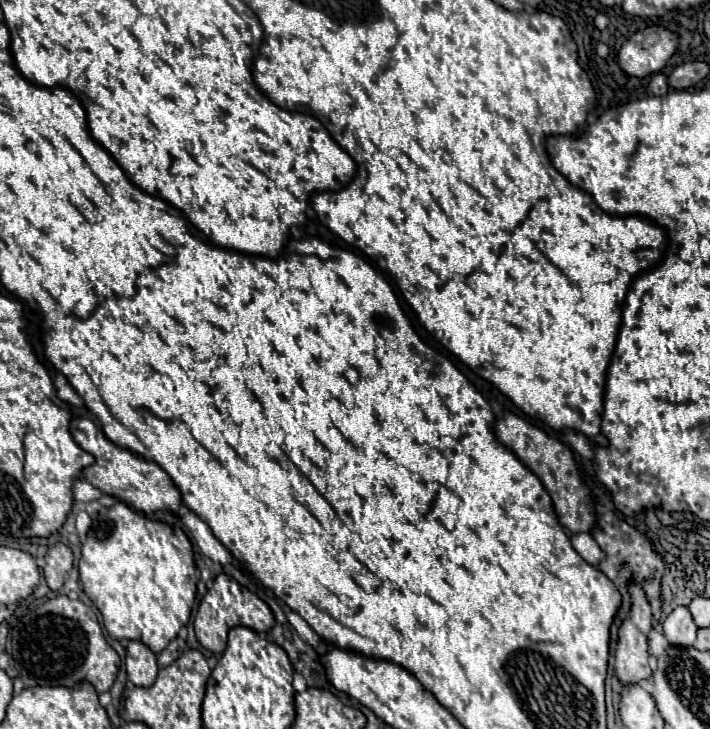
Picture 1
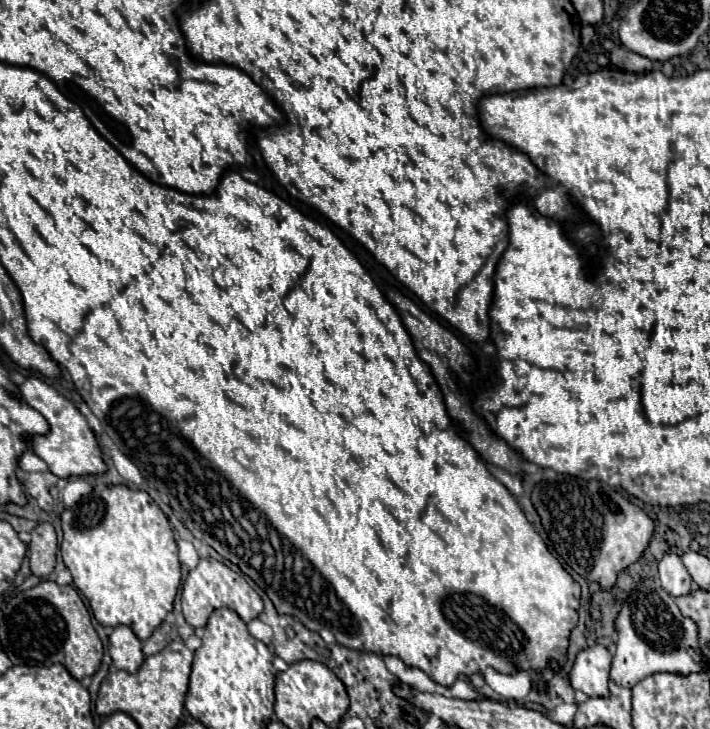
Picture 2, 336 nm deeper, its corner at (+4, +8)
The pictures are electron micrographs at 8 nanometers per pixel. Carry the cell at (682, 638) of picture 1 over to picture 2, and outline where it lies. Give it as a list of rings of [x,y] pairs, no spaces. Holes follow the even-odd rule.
[[[669,554],[659,562],[659,582],[673,598],[687,596],[691,592],[691,576],[687,574],[681,558],[675,554]]]

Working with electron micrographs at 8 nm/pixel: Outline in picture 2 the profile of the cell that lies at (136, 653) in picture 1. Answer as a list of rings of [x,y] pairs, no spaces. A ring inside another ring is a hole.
[[[117,626],[113,630],[113,634],[109,636],[109,654],[115,668],[127,670],[129,674],[135,674],[135,670],[139,670],[145,660],[141,640],[133,634],[129,626]]]

